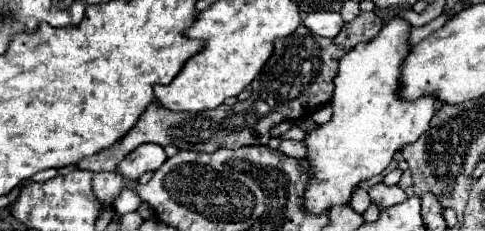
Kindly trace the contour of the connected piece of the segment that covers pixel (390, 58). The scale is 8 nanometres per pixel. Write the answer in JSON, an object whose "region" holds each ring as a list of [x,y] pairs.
{"region":[[[396,16],[384,24],[372,42],[354,46],[340,60],[330,104],[334,110],[332,120],[314,128],[304,138],[308,146],[310,170],[314,174],[308,190],[304,192],[304,206],[312,214],[320,214],[336,204],[348,204],[354,186],[380,174],[390,164],[396,150],[416,142],[420,134],[428,130],[438,98],[434,94],[426,94],[416,102],[408,102],[400,98],[398,90],[400,70],[410,54],[410,30],[412,24]]]}

